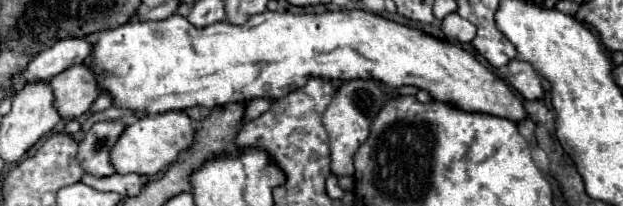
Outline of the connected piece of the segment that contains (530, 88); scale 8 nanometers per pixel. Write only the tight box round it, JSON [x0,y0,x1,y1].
[507,59,543,101]

